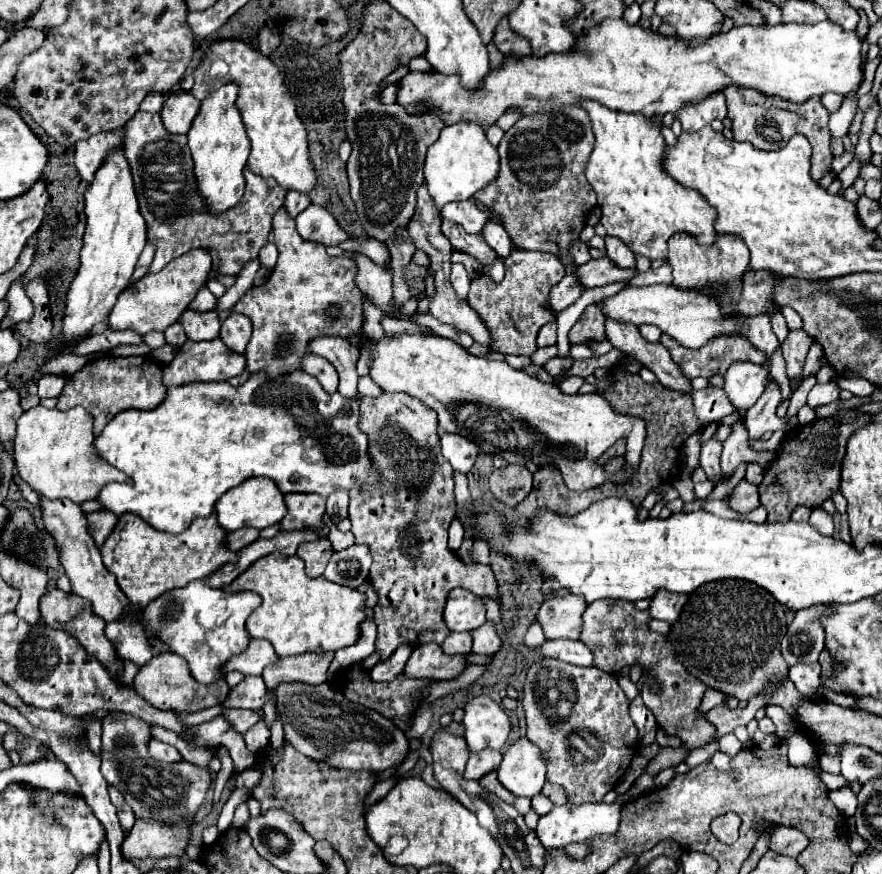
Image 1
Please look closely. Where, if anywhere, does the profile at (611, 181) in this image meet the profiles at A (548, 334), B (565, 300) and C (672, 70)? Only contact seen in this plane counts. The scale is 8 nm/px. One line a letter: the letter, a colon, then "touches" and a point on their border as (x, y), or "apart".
A: apart
B: apart
C: touches (619, 110)

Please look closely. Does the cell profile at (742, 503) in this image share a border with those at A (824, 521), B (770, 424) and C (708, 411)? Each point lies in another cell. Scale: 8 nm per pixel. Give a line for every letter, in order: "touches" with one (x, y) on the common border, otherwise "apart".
A: apart
B: apart
C: apart

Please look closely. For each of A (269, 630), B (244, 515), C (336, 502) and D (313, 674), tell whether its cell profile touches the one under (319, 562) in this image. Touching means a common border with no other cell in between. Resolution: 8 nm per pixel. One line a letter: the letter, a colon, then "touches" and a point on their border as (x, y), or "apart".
A: touches (304, 568)
B: apart
C: apart
D: apart

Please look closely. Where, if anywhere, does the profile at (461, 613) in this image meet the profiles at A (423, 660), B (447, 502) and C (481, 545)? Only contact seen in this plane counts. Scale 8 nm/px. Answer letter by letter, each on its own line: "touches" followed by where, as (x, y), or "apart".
A: apart
B: touches (446, 602)
C: apart

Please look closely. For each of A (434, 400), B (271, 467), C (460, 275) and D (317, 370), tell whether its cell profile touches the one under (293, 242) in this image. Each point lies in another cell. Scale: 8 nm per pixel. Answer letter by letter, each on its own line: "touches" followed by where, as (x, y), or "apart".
A: touches (363, 311)
B: touches (276, 375)
C: apart
D: touches (302, 360)

